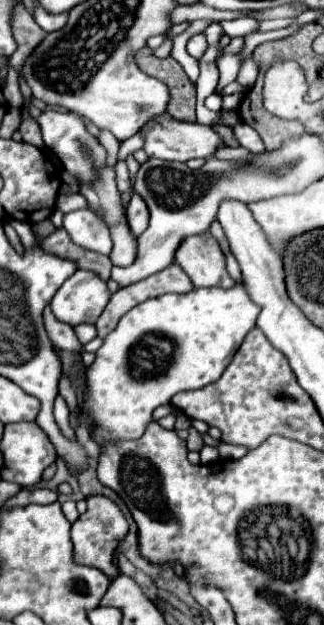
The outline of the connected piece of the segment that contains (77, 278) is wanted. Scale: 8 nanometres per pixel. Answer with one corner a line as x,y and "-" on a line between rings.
75,271
55,293
51,301
53,315
71,327
95,323
109,301
107,283
95,273

